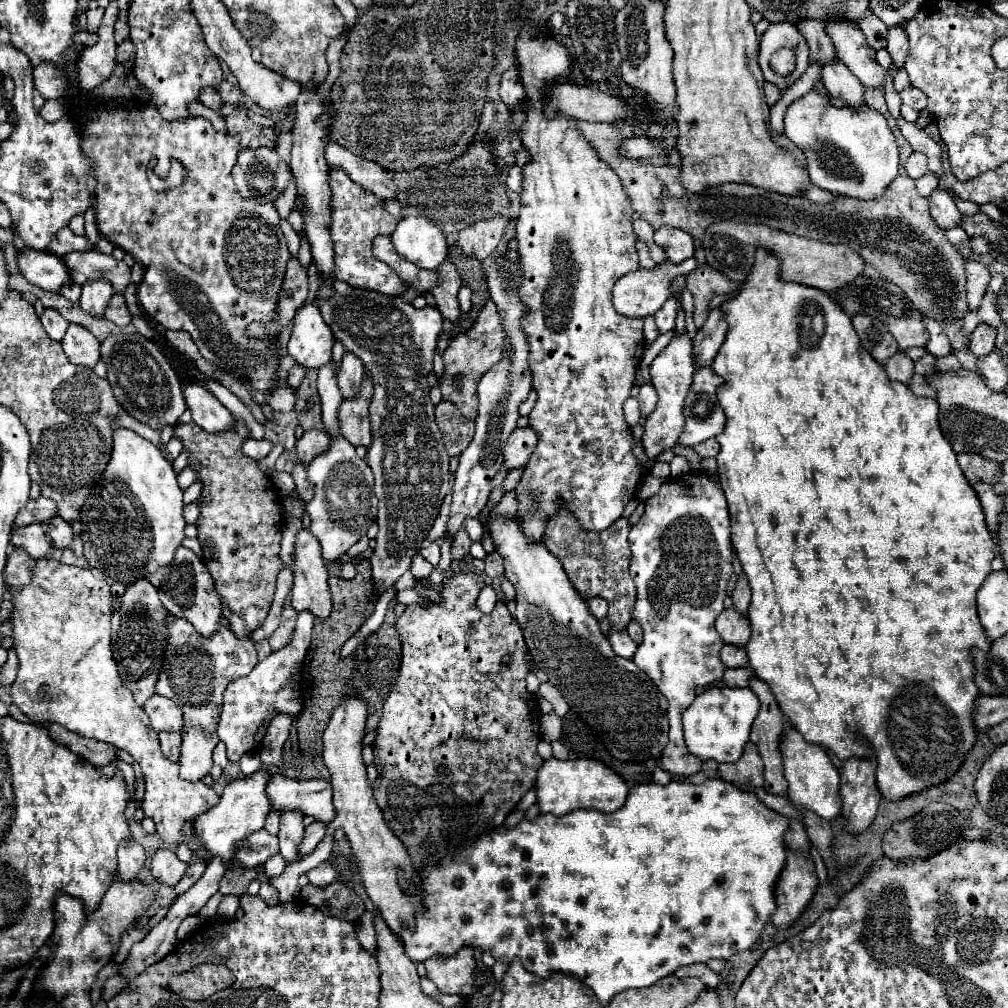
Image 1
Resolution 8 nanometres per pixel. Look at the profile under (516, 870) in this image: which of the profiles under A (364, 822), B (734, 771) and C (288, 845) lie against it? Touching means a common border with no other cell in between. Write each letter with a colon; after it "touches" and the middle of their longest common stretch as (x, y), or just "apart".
A: touches (417, 913)
B: touches (729, 781)
C: apart

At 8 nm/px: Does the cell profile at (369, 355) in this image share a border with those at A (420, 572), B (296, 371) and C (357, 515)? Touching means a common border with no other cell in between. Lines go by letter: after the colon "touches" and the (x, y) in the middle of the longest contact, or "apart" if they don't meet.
A: touches (412, 558)
B: apart
C: touches (373, 489)

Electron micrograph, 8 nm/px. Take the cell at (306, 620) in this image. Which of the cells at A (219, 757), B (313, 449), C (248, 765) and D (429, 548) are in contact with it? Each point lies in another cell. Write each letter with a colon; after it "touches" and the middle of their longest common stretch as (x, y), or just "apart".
A: touches (226, 749)
B: apart
C: touches (245, 753)
D: apart

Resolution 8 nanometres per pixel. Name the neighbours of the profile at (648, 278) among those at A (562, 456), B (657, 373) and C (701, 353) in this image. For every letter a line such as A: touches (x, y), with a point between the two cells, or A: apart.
A: touches (612, 300)
B: apart
C: apart

